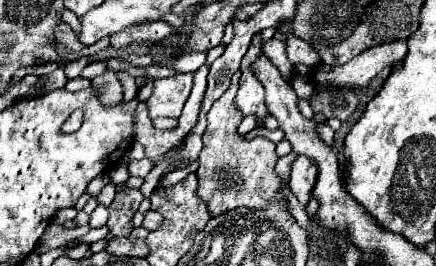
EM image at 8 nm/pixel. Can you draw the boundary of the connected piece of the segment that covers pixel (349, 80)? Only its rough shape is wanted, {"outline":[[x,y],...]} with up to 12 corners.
{"outline":[[406,41],[372,47],[342,67],[316,71],[312,83],[366,87],[394,61],[404,61]]}

